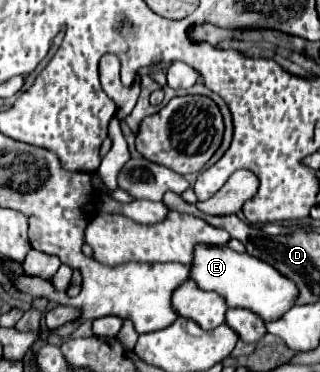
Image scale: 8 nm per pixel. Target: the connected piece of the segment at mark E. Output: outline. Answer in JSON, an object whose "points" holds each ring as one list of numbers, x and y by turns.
{"points":[[196,245,190,279,196,283,198,289,214,291,222,295,228,307,250,309,256,315,260,315,264,321,280,319,294,305,294,299,298,297,298,289,294,283,290,283,288,277,278,273,268,263,248,253,236,253,230,247]]}

